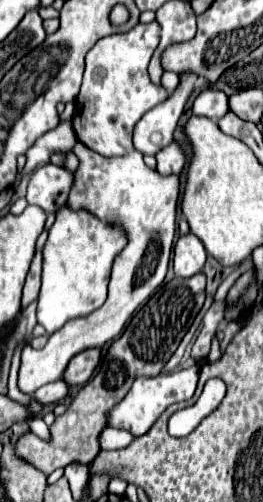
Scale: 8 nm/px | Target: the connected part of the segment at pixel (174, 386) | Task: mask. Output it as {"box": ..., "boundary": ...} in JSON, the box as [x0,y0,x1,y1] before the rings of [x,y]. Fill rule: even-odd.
{"box":[108,365,200,437],"boundary":[[[194,365],[194,367],[188,367],[188,369],[182,369],[182,371],[174,371],[174,373],[164,373],[164,375],[158,375],[158,377],[138,377],[132,385],[132,389],[128,391],[128,395],[110,411],[110,417],[108,417],[108,425],[110,427],[120,427],[120,429],[128,429],[132,431],[136,437],[144,435],[152,425],[154,421],[172,405],[172,403],[180,403],[180,401],[186,401],[194,395],[194,389],[196,389],[196,383],[198,383],[198,373],[200,373],[200,367]]]}

